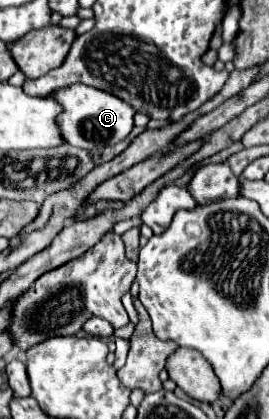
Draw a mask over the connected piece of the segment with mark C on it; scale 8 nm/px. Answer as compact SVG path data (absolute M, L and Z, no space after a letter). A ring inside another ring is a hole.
M77 83L67 89L55 91L51 97L57 99L59 105L63 107L63 113L59 115L57 121L61 127L61 135L65 139L65 143L69 143L69 145L75 145L81 149L101 149L101 147L123 141L133 129L135 109L131 109L131 105L127 105L125 101L121 101L119 97L115 97L107 91L99 91L95 87Z

